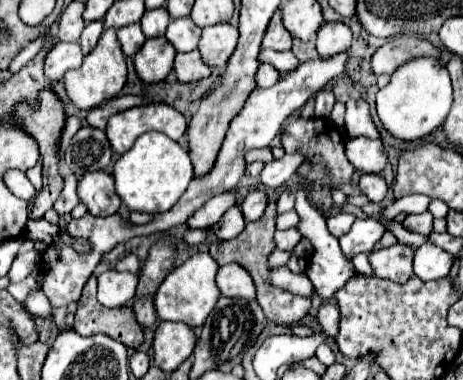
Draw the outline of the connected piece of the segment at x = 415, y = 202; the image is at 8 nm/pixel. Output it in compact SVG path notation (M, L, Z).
M404 196L400 200L394 200L392 204L382 208L382 216L392 220L396 218L396 214L406 212L406 214L422 214L428 210L432 198L430 196Z

